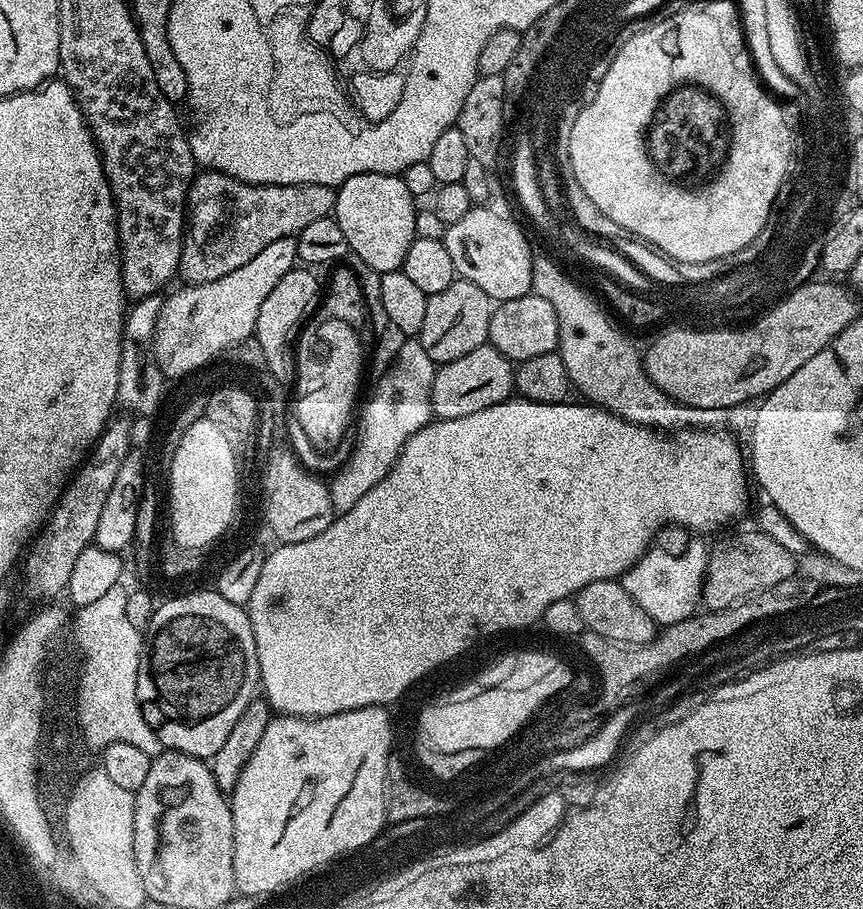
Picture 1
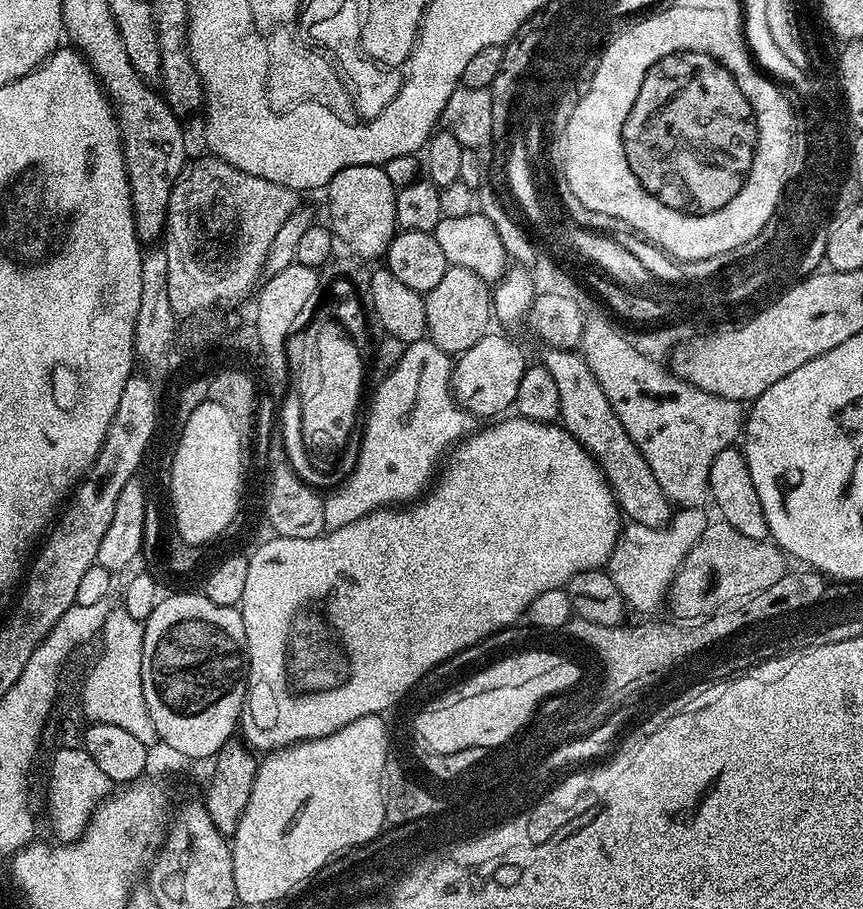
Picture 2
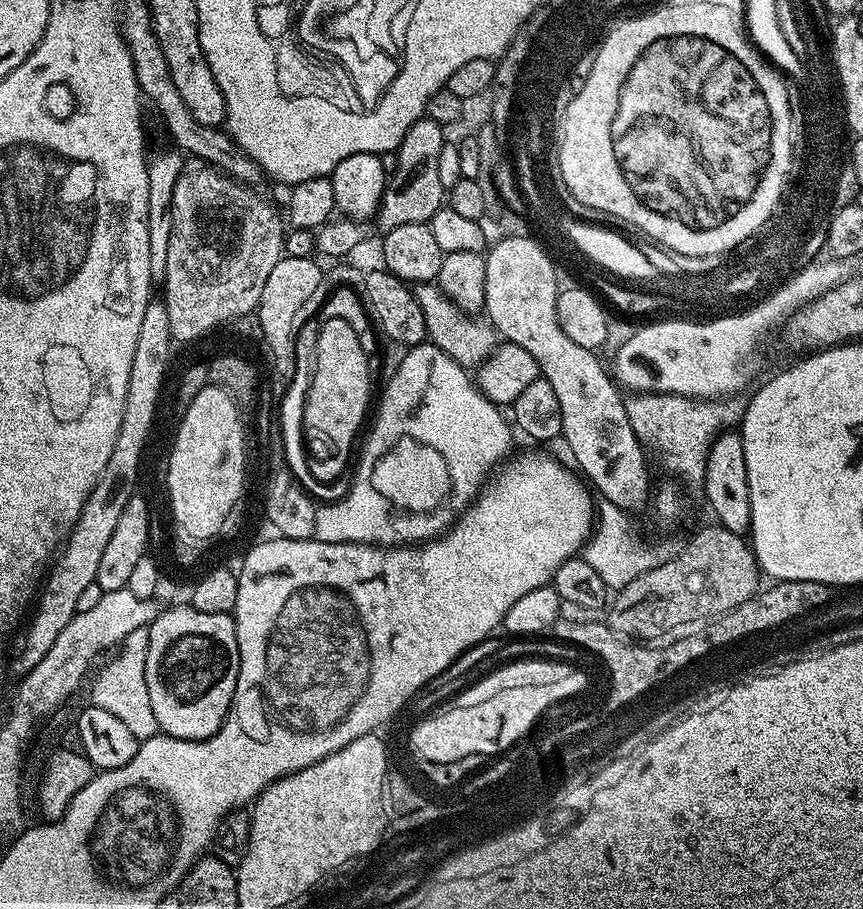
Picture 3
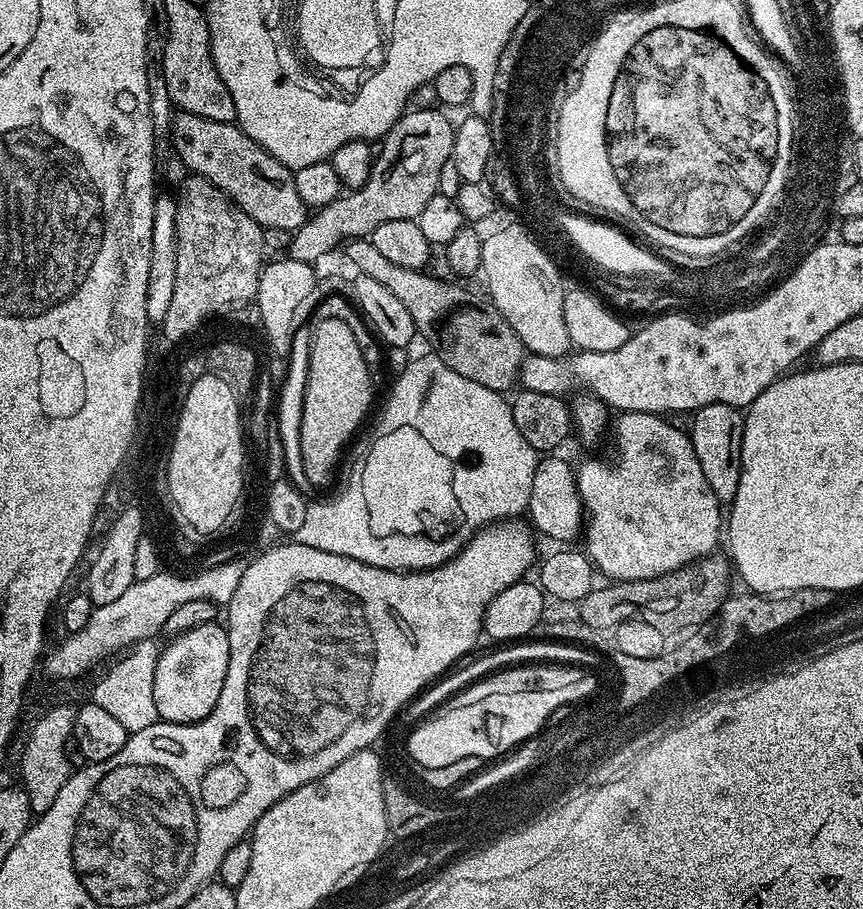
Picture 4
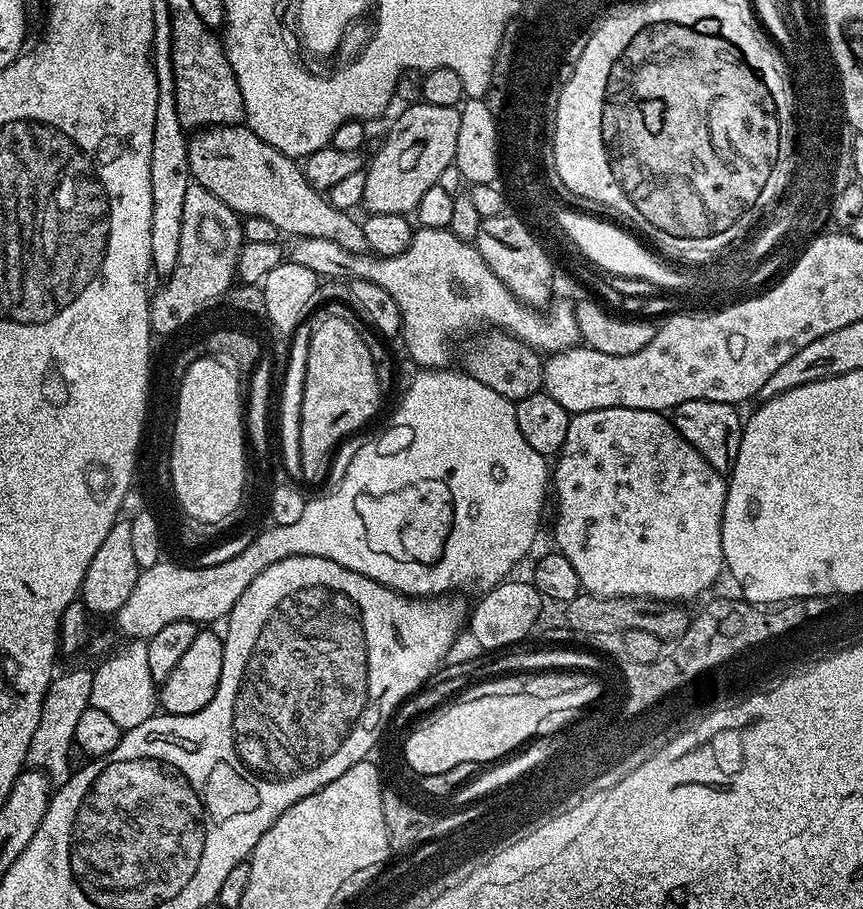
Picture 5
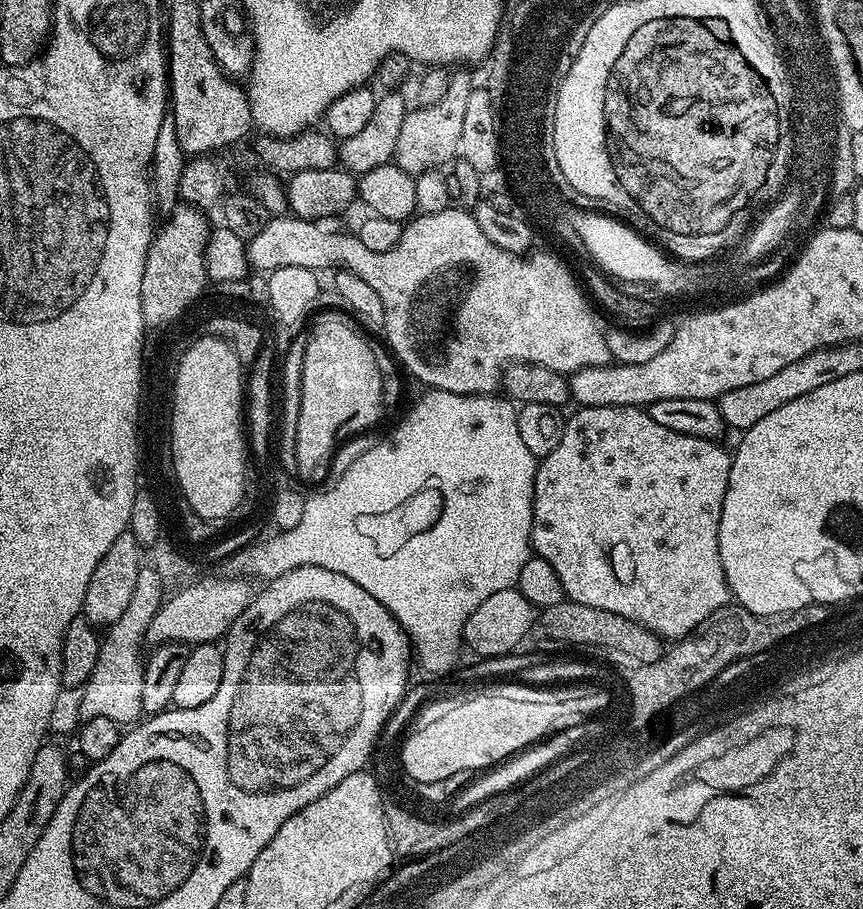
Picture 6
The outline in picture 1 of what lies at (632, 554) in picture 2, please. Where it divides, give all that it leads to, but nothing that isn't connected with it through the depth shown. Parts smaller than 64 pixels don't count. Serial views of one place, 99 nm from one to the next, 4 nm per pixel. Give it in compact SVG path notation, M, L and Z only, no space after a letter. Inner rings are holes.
M700 538L689 539L686 550L682 554L666 554L666 550L655 546L642 553L634 566L626 569L622 583L626 594L650 614L650 618L658 626L665 626L690 618L701 607L701 592L704 576L708 566L709 549L704 548Z

